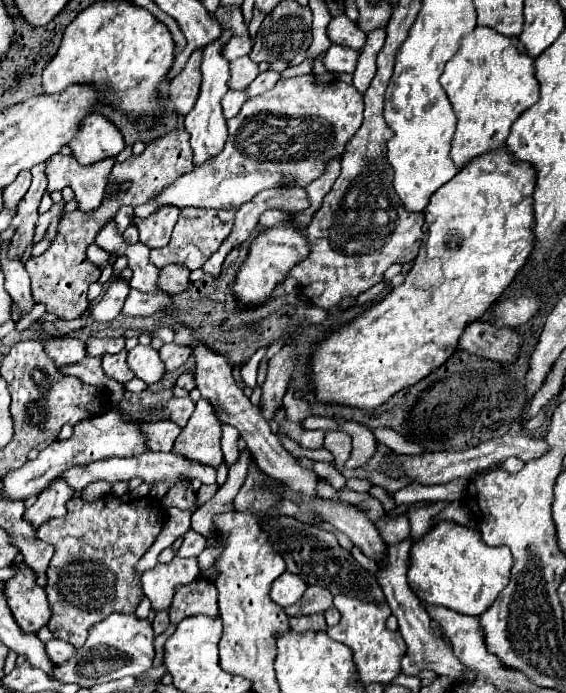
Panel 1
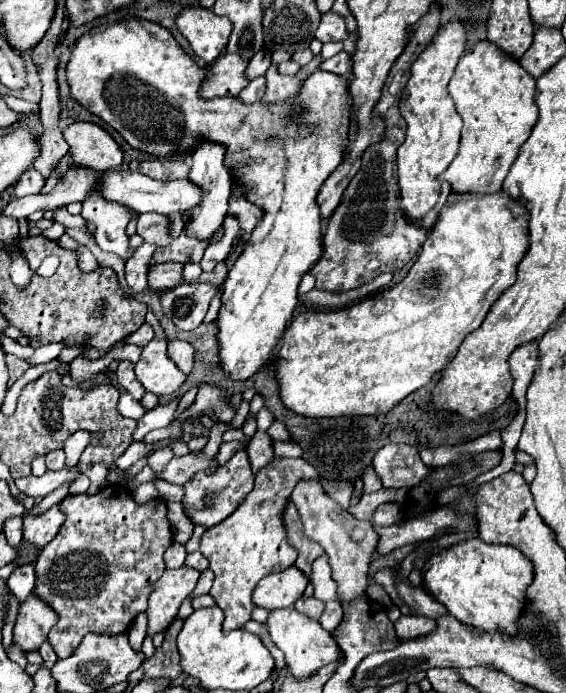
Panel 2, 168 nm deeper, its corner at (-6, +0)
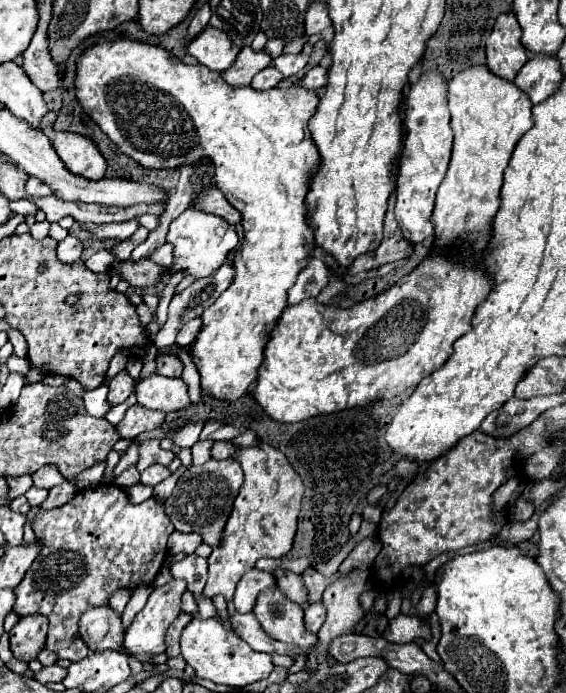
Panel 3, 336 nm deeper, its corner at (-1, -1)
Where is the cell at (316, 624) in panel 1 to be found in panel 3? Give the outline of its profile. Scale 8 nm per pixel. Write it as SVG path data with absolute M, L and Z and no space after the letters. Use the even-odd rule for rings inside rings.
M276 568L274 572L274 578L276 578L276 584L278 588L296 604L300 604L302 608L306 608L306 588L304 588L304 582L302 582L302 576L292 572L292 570L284 570L284 568Z

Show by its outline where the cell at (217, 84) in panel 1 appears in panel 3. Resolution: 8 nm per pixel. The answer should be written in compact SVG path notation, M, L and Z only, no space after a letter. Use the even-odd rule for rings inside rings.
M188 208L170 224L166 242L174 246L174 262L172 266L166 268L166 274L176 274L182 270L186 276L204 278L222 266L228 252L236 248L238 236L236 236L236 230L228 226L224 218Z

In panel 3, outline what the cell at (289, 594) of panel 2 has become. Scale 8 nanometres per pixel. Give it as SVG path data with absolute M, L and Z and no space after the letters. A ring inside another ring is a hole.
M258 568L254 570L248 570L238 586L236 586L236 594L234 594L234 604L236 604L236 610L238 612L252 612L254 608L254 602L256 602L256 596L274 586L276 584L276 578L272 576L272 572L262 572Z

